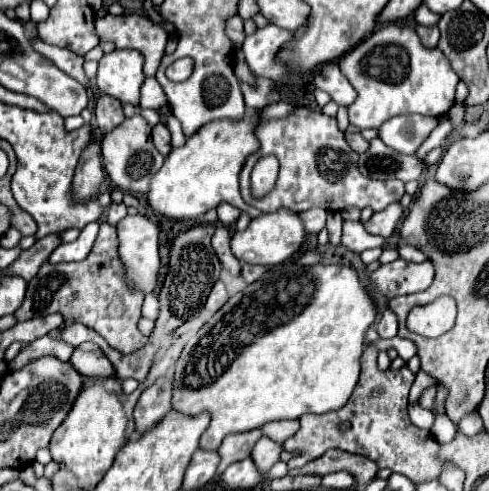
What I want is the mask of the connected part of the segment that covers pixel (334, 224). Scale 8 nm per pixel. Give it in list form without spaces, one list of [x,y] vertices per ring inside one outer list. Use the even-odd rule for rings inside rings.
[[[329,211],[326,221],[326,228],[329,234],[329,242],[332,245],[341,243],[343,218],[339,211]]]

